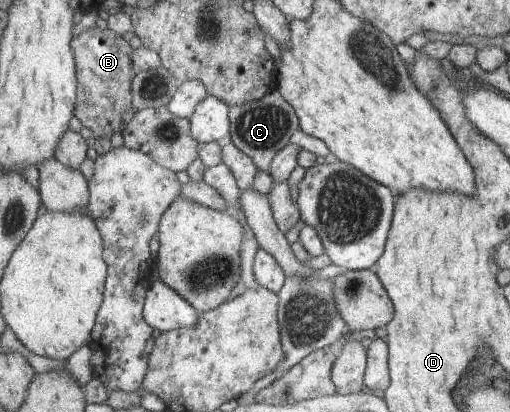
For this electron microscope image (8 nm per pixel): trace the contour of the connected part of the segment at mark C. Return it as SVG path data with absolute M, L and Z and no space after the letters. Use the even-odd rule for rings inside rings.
M277 89L267 93L258 101L251 101L246 105L229 108L231 119L231 135L229 140L236 144L244 153L250 155L261 171L269 172L274 157L288 144L292 133L302 130L298 113L293 105Z

